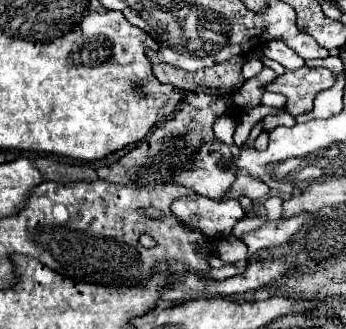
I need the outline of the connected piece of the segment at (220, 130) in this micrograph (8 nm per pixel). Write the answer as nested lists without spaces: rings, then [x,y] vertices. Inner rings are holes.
[[[228,113],[228,115],[221,115],[217,117],[213,131],[216,139],[224,142],[227,145],[233,145],[233,135],[235,133],[237,123],[236,120]]]

